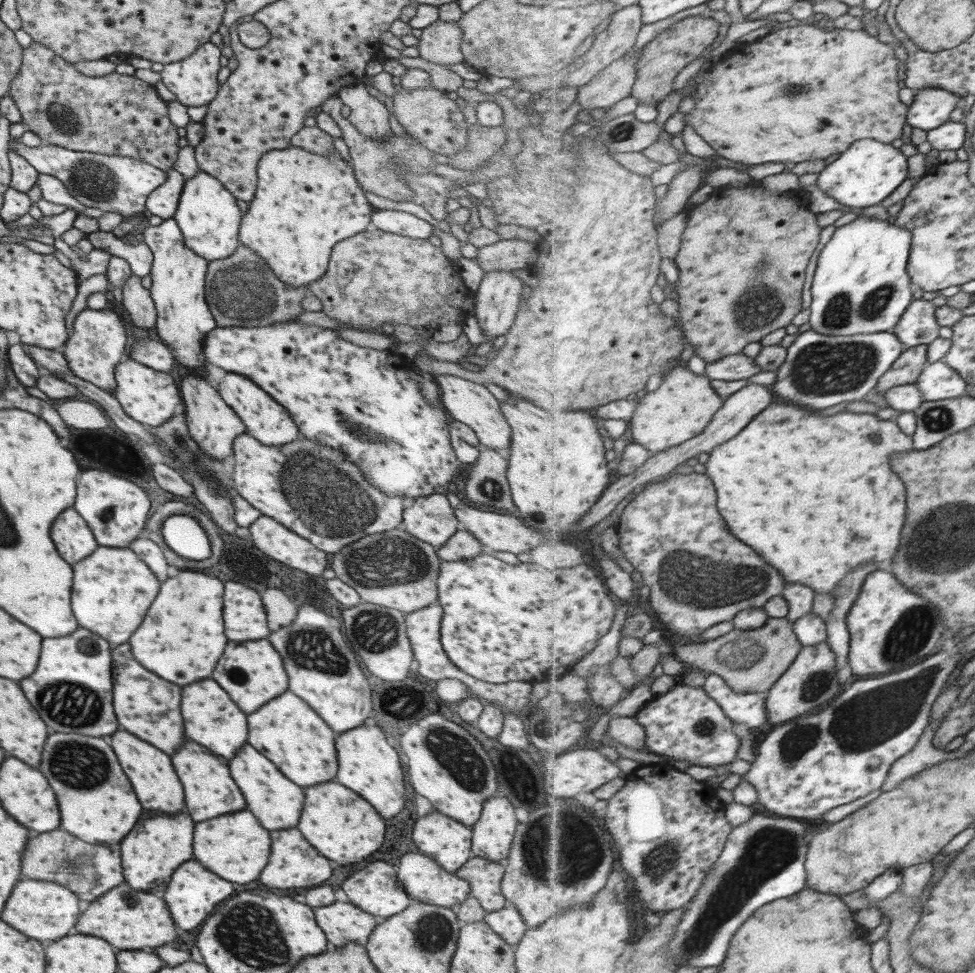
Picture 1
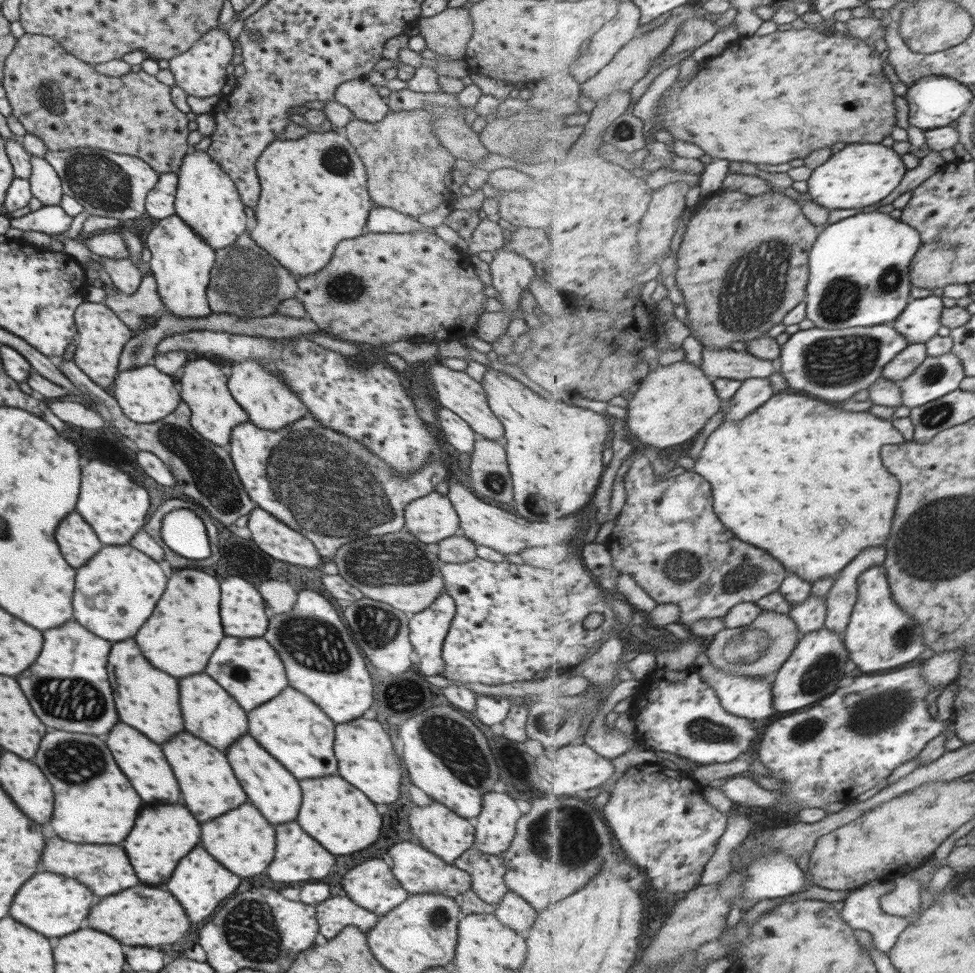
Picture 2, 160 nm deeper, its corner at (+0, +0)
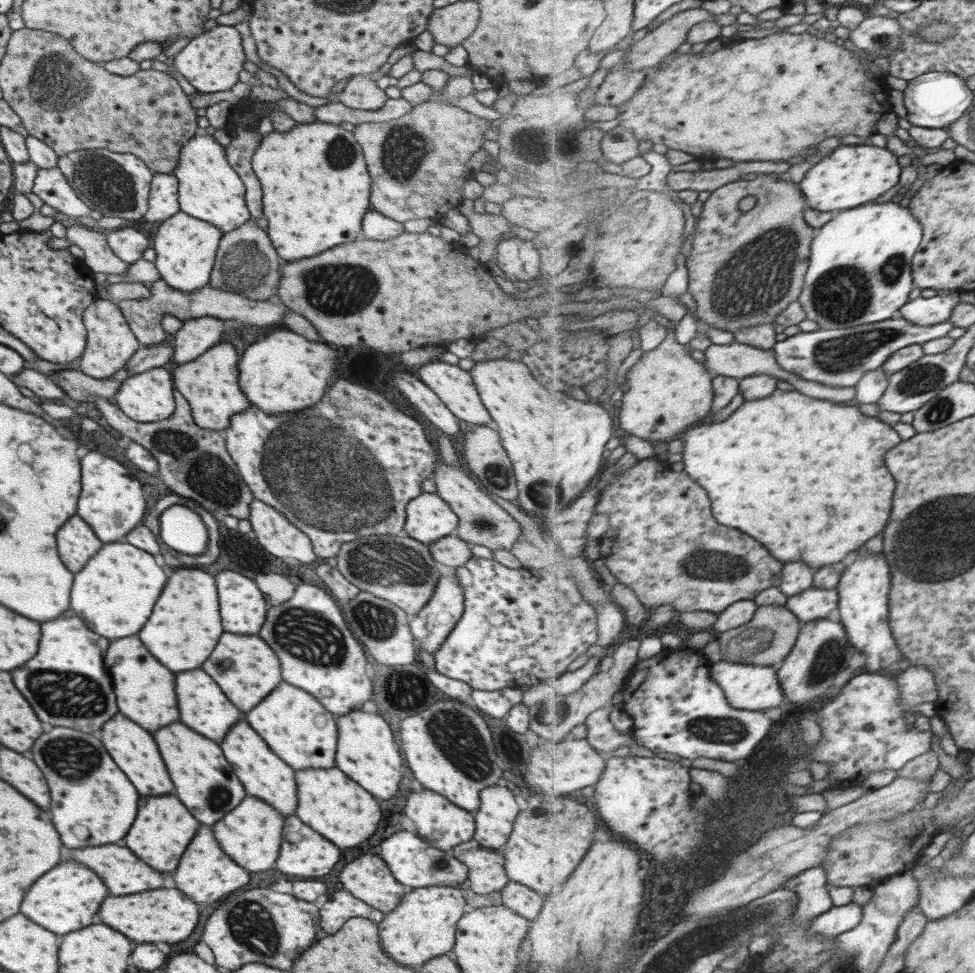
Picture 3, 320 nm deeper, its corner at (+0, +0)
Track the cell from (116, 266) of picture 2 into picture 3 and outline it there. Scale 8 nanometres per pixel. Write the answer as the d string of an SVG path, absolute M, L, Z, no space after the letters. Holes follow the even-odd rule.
M79 223L66 228L66 239L83 251L83 263L93 273L123 274L129 266L113 254L103 234Z

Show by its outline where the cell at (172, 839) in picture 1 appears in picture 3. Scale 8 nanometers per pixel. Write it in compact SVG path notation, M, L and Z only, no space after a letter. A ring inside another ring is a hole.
M141 796L137 806L137 816L125 834L125 846L139 858L145 860L151 868L165 874L177 866L177 860L193 834L197 832L199 822L187 812L187 808L175 796Z

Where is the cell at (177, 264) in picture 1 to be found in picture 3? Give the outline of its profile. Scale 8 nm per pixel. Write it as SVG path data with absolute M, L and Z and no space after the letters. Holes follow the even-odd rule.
M181 211L162 220L153 236L153 250L156 254L153 264L160 274L160 279L171 288L186 293L205 286L210 279L221 235L222 232L216 226Z

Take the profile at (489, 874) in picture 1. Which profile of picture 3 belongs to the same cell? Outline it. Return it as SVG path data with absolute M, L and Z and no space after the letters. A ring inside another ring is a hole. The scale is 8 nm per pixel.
M469 839L456 844L449 852L468 869L465 886L475 894L495 892L507 884L501 851L481 848L478 842Z

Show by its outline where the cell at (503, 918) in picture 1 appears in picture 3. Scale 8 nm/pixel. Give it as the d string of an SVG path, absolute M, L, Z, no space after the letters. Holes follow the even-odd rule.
M508 881L505 887L500 890L501 905L517 912L519 916L527 920L533 920L542 907L545 895L536 893L534 890Z

